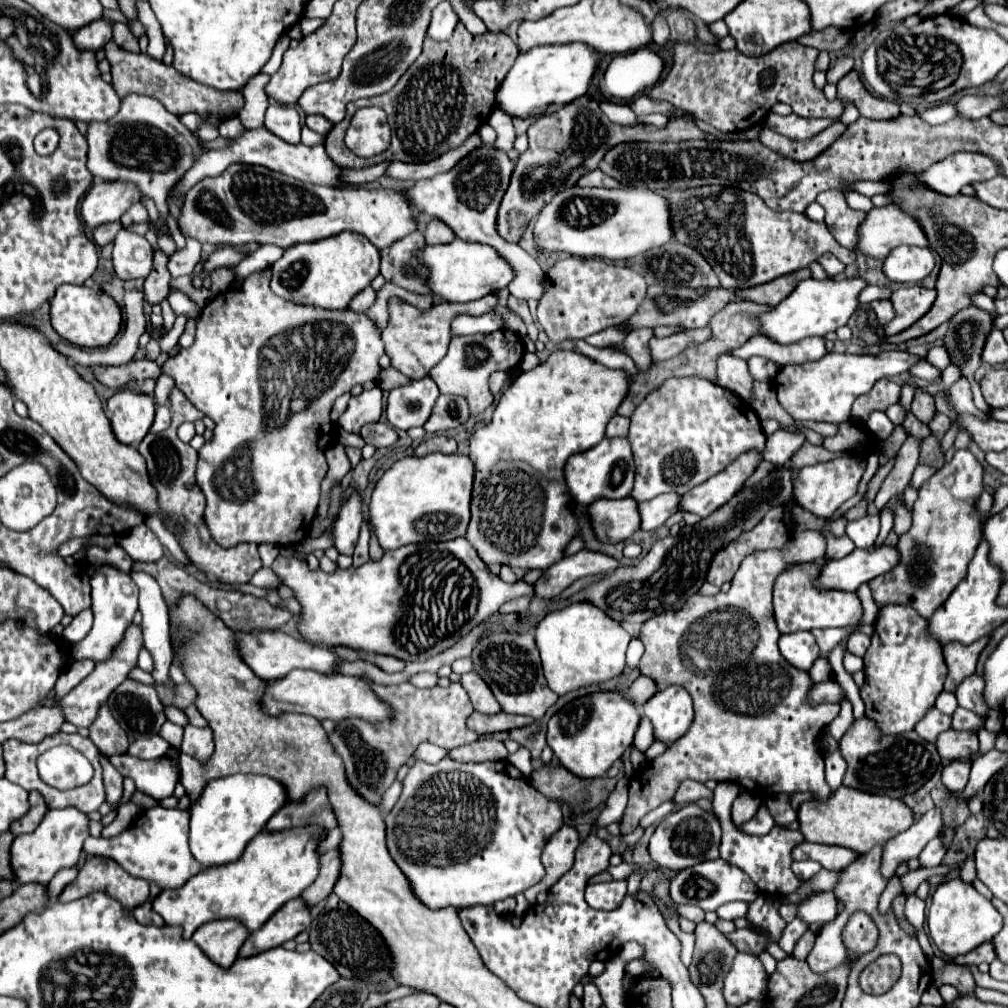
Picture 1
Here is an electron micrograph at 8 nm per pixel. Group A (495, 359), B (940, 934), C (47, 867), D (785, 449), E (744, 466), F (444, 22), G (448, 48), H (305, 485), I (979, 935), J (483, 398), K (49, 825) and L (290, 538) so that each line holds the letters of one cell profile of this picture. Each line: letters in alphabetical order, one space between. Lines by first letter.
A J
B I
C K
D
E
F
G
H L

